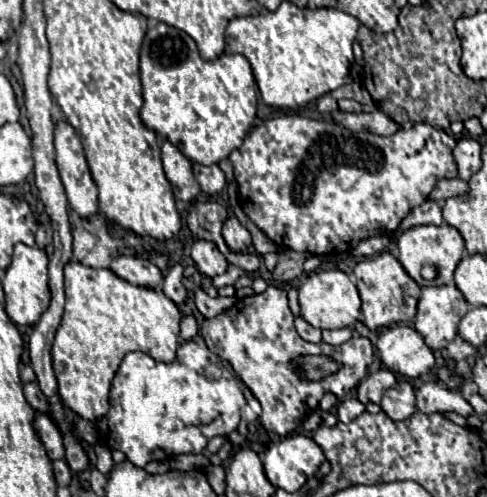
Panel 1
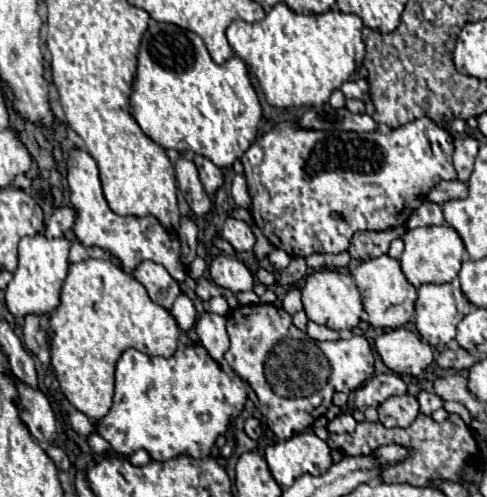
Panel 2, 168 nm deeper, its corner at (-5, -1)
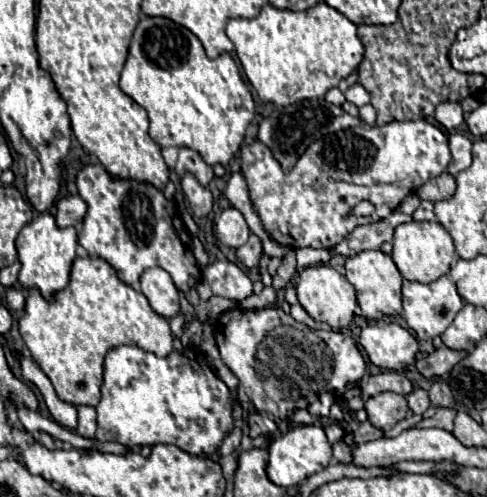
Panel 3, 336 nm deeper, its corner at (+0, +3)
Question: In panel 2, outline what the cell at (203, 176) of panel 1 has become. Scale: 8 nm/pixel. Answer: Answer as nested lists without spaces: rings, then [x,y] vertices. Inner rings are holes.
[[[195,155],[193,163],[197,165],[197,171],[199,171],[199,179],[205,187],[205,191],[211,195],[215,193],[221,185],[223,185],[223,173],[219,167],[215,167],[207,157],[201,157],[201,155]]]

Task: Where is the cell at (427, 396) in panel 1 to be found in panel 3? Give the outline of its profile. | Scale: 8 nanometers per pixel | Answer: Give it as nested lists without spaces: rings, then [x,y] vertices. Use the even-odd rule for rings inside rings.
[[[416,387],[410,395],[406,395],[406,401],[408,401],[408,407],[412,413],[416,415],[422,415],[428,407],[430,407],[430,399],[428,399],[428,393],[420,387]]]

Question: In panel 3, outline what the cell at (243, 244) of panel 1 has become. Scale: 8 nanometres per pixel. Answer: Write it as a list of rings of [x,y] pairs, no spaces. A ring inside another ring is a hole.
[[[234,207],[224,209],[218,219],[218,225],[216,225],[216,237],[220,243],[234,247],[234,249],[244,245],[250,237],[250,229],[246,225],[244,215]]]

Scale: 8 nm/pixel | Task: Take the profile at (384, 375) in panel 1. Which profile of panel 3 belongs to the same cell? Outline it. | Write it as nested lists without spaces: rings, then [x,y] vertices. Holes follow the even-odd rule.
[[[384,371],[384,373],[378,373],[378,375],[372,375],[364,385],[362,385],[362,395],[368,399],[368,397],[374,397],[378,393],[384,393],[384,391],[394,391],[394,393],[400,393],[400,395],[408,395],[412,389],[410,381],[396,373],[396,371]]]

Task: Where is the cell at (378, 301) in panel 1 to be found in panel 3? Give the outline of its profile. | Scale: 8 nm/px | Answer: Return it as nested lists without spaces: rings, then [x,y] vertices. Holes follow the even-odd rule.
[[[362,251],[354,257],[348,257],[344,267],[346,267],[346,279],[354,285],[358,305],[366,319],[376,321],[376,319],[392,317],[402,311],[402,293],[400,293],[402,277],[390,255],[384,255],[380,251]]]

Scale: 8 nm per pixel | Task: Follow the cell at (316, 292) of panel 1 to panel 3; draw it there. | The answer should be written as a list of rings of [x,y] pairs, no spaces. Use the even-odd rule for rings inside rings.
[[[314,265],[314,267],[306,267],[300,275],[298,275],[298,283],[296,283],[296,291],[298,291],[298,301],[300,305],[306,309],[306,313],[320,323],[328,323],[332,329],[344,329],[348,327],[348,323],[354,319],[358,303],[356,303],[356,291],[354,287],[346,281],[344,275],[340,275],[336,269],[332,269],[330,265]]]

